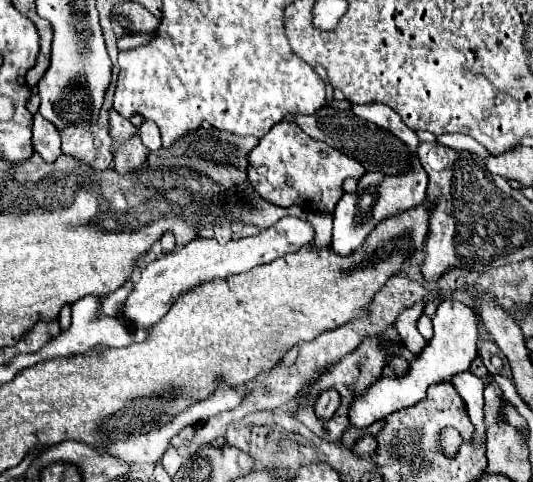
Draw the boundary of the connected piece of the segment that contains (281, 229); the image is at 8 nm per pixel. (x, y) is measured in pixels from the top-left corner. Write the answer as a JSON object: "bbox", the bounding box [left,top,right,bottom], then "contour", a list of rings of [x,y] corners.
{"bbox":[115,216,315,328],"contour":[[[287,216],[287,218],[281,218],[277,224],[273,224],[271,228],[261,230],[255,236],[229,240],[227,244],[219,244],[215,238],[195,238],[189,244],[175,248],[173,252],[161,256],[159,260],[149,262],[141,270],[137,282],[133,284],[131,294],[121,304],[115,318],[123,326],[131,324],[135,328],[151,328],[169,312],[173,300],[177,300],[177,296],[185,292],[187,288],[195,288],[197,284],[203,284],[205,280],[225,278],[237,272],[247,272],[261,264],[269,264],[279,256],[297,252],[301,246],[311,242],[313,236],[315,236],[315,230],[307,220]]]}

